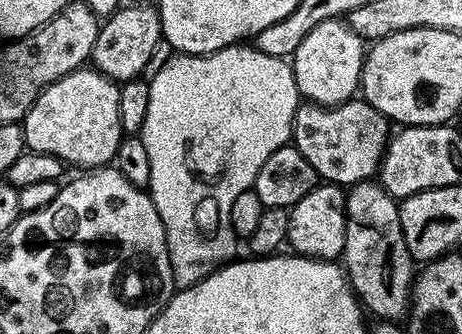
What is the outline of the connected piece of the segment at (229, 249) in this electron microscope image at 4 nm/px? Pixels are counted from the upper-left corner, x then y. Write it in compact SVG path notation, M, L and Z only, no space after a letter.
M236 44L221 48L215 54L180 54L176 53L155 75L149 78L149 112L145 112L145 124L141 137L145 144L145 152L149 152L149 176L151 184L149 193L153 204L161 207L161 224L165 228L165 240L169 248L169 264L173 268L176 287L192 286L218 270L220 265L232 257L235 250L235 226L231 223L231 205L250 191L255 185L255 174L261 172L261 164L277 152L277 148L288 145L292 141L291 129L295 113L301 105L300 92L297 80L293 76L293 66L286 57L266 55L265 52L256 50L251 44Z

